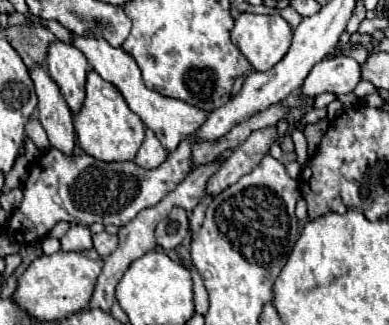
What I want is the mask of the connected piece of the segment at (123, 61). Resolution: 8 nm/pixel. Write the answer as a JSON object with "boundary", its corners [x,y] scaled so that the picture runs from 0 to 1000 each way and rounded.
{"boundary":[[[190,108],[185,138],[201,145],[221,169],[226,194],[237,200],[237,212],[262,243],[283,249],[314,286],[329,329],[365,366],[365,378],[386,403],[396,403],[396,415],[411,428],[422,458],[447,465],[478,422],[499,415],[524,385],[535,354],[519,348],[519,335],[499,335],[499,323],[488,323],[478,311],[437,305],[437,298],[422,298],[411,286],[391,280],[391,274],[375,274],[375,262],[365,255],[365,231],[360,231],[360,212],[355,212],[350,188],[319,151],[293,151],[267,120],[221,120],[221,114],[195,114],[195,108]]]}

